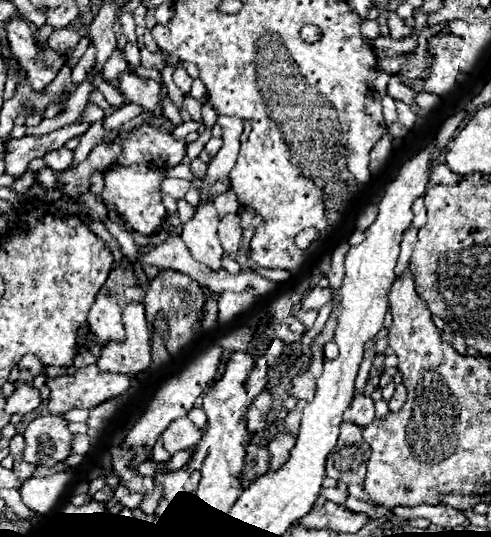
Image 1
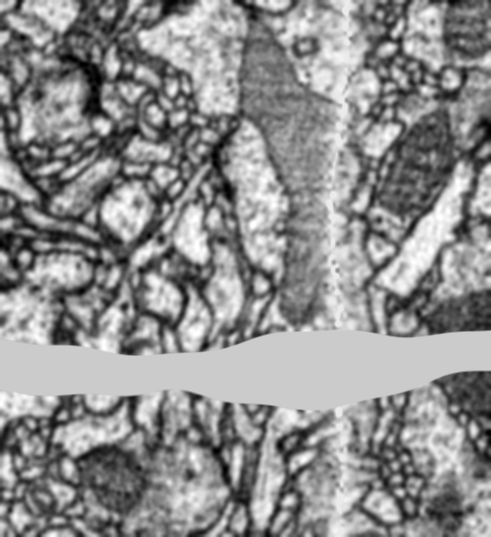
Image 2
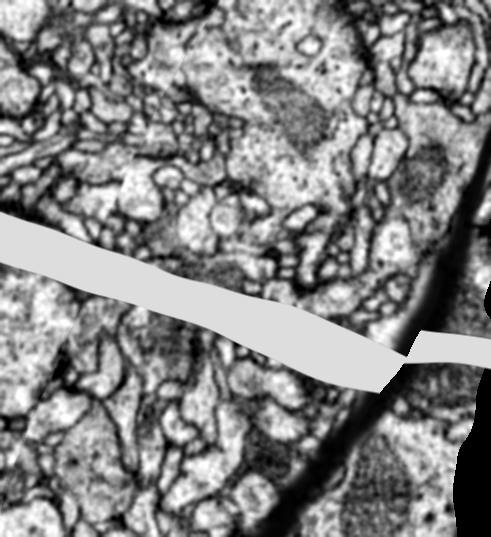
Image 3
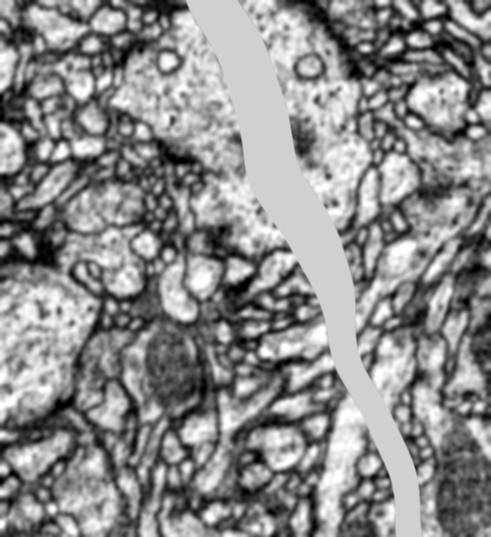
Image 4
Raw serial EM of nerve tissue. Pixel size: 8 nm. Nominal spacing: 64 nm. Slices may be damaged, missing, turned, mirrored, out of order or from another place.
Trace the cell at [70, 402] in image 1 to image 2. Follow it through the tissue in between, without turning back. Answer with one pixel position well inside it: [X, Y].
[76, 437]

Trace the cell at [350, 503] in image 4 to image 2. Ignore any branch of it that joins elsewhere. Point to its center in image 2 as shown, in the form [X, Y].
[382, 505]

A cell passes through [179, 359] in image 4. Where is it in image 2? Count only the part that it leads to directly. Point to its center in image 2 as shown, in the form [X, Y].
[156, 295]

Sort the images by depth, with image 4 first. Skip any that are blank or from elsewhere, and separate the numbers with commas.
4, 3, 1, 2

